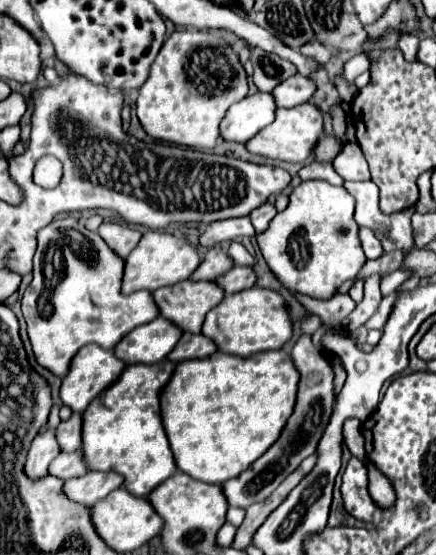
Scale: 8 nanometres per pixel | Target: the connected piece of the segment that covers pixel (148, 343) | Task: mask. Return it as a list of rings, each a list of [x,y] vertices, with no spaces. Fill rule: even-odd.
[[[165,317],[135,327],[115,347],[115,355],[127,365],[131,363],[157,363],[177,345],[183,331]]]

